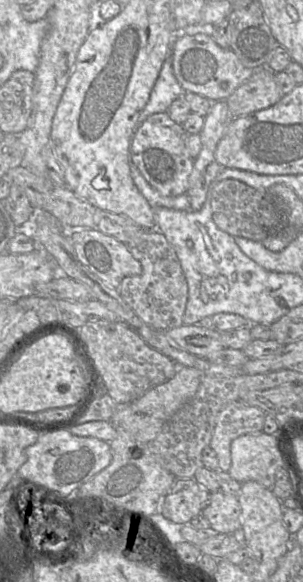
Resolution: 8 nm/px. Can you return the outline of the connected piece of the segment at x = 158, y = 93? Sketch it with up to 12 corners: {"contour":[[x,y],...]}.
{"contour":[[172,56],[165,59],[139,115],[168,111],[185,90],[175,77]]}

